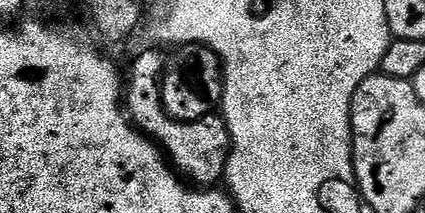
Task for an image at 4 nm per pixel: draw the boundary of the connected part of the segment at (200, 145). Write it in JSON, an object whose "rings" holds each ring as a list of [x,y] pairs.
{"rings":[[[160,48],[157,49],[143,50],[134,59],[129,73],[127,69],[127,80],[123,85],[123,108],[134,126],[150,141],[161,146],[173,168],[186,182],[197,187],[216,186],[224,178],[231,148],[225,118],[210,115],[198,121],[176,121],[167,115],[161,102],[161,76],[165,74],[167,57],[160,53]]]}

